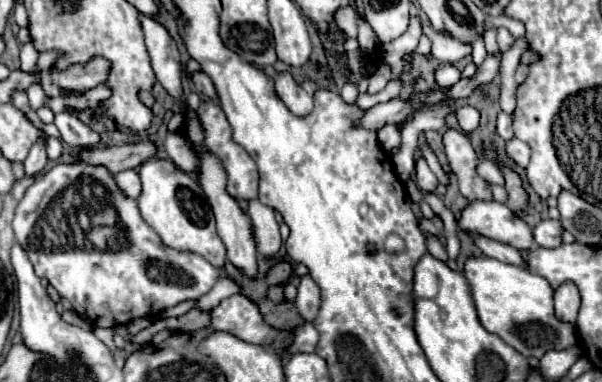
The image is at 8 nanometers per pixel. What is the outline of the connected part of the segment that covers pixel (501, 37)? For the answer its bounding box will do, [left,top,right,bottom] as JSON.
[498,27,514,51]

